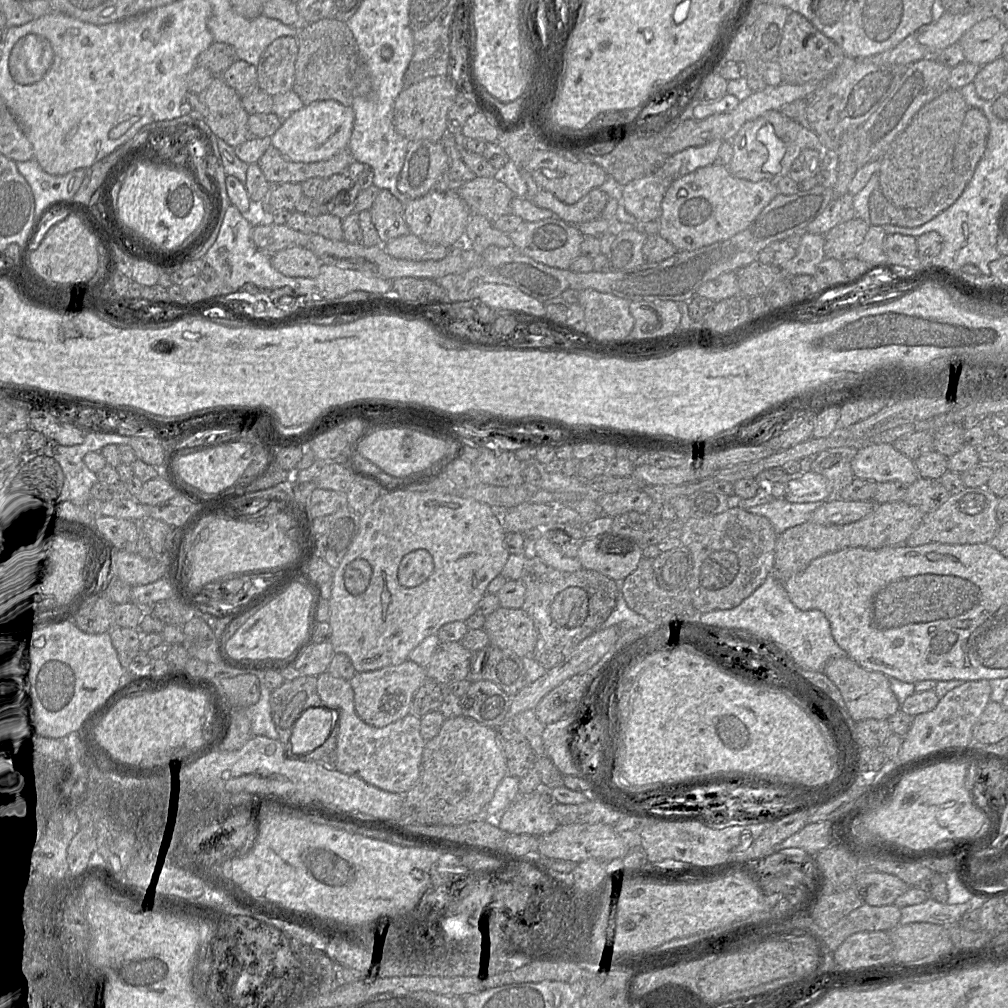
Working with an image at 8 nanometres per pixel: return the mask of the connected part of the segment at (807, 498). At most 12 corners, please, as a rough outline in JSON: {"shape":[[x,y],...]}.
{"shape":[[812,471],[786,483],[791,503],[824,502],[830,482]]}

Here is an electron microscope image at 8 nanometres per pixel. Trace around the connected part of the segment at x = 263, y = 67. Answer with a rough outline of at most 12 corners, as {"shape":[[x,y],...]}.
{"shape":[[296,37],[262,53],[257,85],[271,96],[292,89]]}

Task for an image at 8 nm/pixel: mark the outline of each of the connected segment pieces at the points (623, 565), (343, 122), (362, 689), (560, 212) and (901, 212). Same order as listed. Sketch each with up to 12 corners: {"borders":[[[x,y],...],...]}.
{"borders":[[[606,532],[586,538],[582,568],[622,582],[643,548]],[[335,100],[282,120],[271,145],[294,162],[348,147],[354,111]],[[409,659],[356,672],[355,711],[385,727],[411,713],[426,668]],[[593,188],[574,204],[545,190],[531,198],[570,225],[599,217],[608,195]],[[949,88],[879,161],[871,225],[919,227],[972,179],[987,117]]]}

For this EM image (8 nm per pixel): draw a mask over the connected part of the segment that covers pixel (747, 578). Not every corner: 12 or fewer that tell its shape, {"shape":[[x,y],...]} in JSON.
{"shape":[[740,507],[684,522],[698,613],[740,605],[778,535]]}

